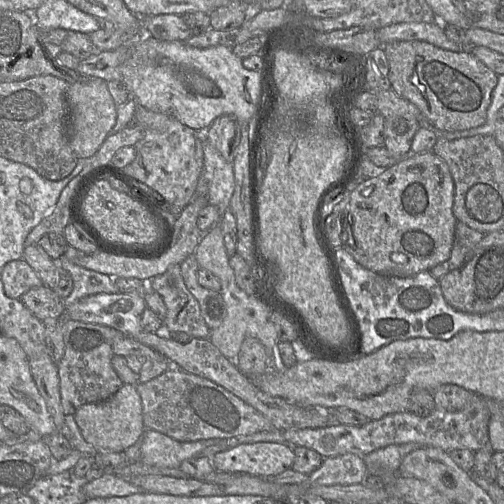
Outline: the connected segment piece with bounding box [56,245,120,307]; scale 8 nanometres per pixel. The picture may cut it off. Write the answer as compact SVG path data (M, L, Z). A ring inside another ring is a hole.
M69 246L64 255L56 261L59 269L67 271L73 279L73 289L65 299L65 305L72 305L77 300L98 293L120 293L113 276L89 270L72 263L80 251Z

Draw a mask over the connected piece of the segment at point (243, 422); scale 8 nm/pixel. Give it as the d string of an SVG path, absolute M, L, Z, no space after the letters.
M171 367L160 376L136 385L143 408L145 429L156 430L180 442L223 439L273 429L270 421L220 385Z

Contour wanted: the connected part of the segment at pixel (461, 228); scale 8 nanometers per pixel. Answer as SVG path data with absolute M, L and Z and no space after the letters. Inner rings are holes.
M462 222L455 227L454 242L450 257L429 270L431 276L440 280L444 275L459 268L466 260L472 249L482 240L484 234L478 232Z

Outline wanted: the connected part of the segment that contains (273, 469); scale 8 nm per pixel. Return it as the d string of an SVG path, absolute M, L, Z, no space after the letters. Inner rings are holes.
M257 442L240 444L211 457L216 471L275 477L292 468L295 460L289 443Z

